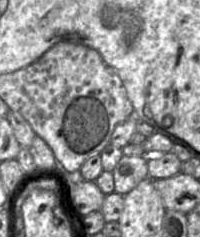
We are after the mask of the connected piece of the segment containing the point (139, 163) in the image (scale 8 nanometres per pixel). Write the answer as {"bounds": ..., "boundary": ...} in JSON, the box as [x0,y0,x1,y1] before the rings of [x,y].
{"bounds":[112,155,149,196],"boundary":[[[123,155],[112,173],[115,184],[114,192],[125,196],[140,182],[149,178],[148,157]]]}

